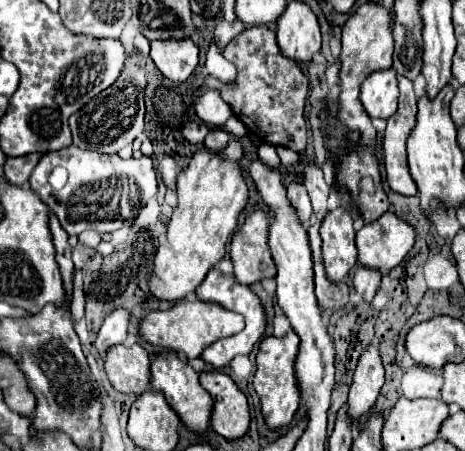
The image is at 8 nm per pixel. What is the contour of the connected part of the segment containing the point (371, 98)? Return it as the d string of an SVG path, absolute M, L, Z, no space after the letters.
M395 70L373 72L361 86L361 102L371 118L391 118L397 112L397 96Z

